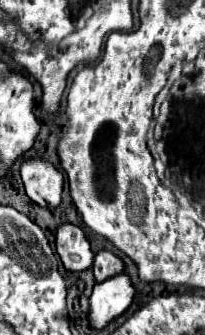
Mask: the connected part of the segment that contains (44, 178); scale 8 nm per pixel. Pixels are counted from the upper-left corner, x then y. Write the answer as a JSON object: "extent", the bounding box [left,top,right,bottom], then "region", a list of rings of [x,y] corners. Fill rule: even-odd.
{"extent":[21,159,63,209],"region":[[[29,159],[21,165],[21,179],[27,197],[45,209],[55,209],[61,203],[63,173],[49,161]]]}

